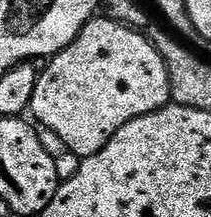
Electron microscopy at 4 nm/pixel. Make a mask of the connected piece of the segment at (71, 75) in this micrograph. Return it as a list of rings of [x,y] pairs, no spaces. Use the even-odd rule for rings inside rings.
[[[94,18],[90,20],[89,23],[83,26],[81,33],[78,34],[63,51],[58,52],[57,55],[52,57],[46,64],[49,65],[47,65],[45,69],[43,67],[40,69],[37,78],[37,85],[35,86],[35,94],[33,95],[33,102],[31,105],[31,116],[42,129],[45,127],[47,131],[54,132],[54,134],[57,135],[75,155],[77,155],[77,158],[99,154],[99,150],[103,150],[103,146],[107,146],[107,142],[111,142],[111,138],[123,126],[127,126],[127,122],[131,122],[141,115],[157,112],[161,110],[162,107],[169,104],[171,100],[167,66],[163,62],[163,58],[155,50],[155,46],[151,46],[151,42],[147,42],[147,38],[143,38],[141,33],[136,32],[135,29],[126,28],[124,24],[116,24],[114,20],[108,18]]]

